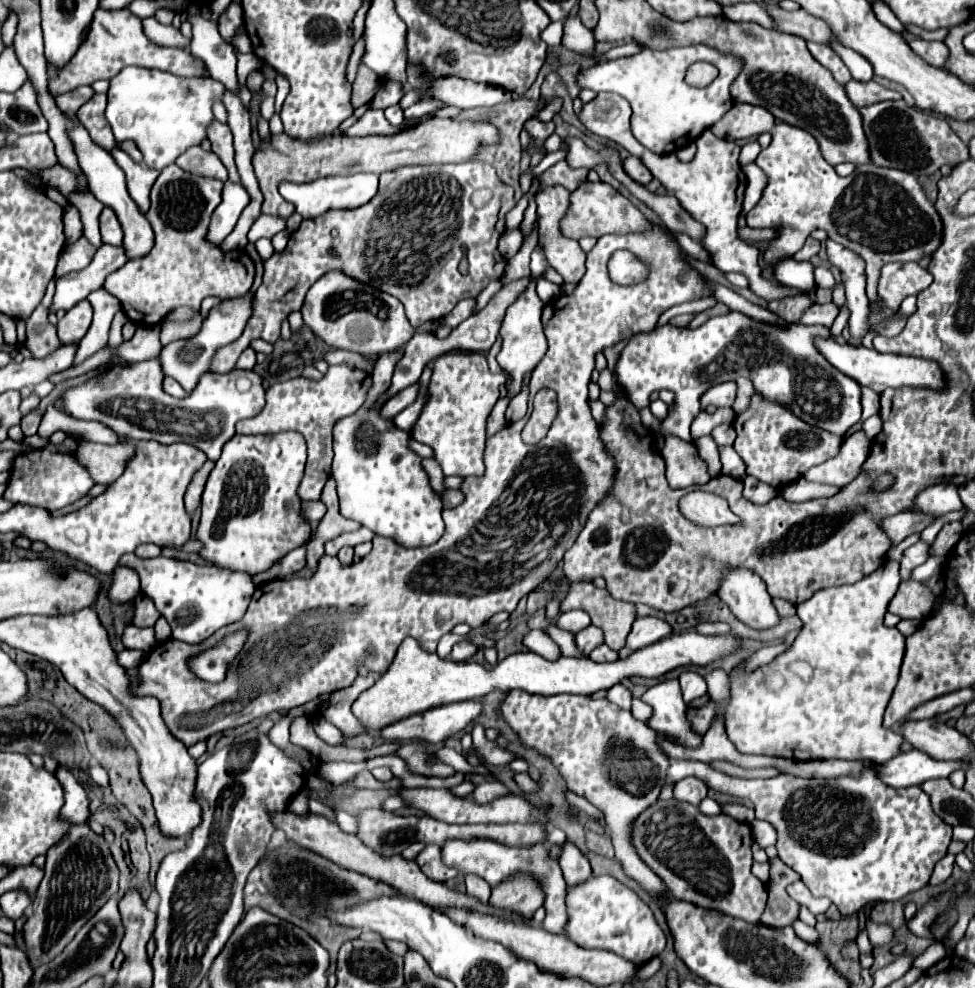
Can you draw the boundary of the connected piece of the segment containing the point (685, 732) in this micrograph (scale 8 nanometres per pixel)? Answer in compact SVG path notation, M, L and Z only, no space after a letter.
M666 680L648 688L640 700L650 704L654 710L646 726L650 726L656 734L674 738L686 748L698 748L702 744L702 734L696 734L686 718L686 704L682 700L678 680Z

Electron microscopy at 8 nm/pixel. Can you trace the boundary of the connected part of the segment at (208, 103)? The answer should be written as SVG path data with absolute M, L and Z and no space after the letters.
M126 66L110 78L106 120L118 142L134 140L144 154L144 164L162 170L190 146L200 146L208 138L208 128L216 120L212 106L222 102L228 88L214 78L182 78L162 70Z

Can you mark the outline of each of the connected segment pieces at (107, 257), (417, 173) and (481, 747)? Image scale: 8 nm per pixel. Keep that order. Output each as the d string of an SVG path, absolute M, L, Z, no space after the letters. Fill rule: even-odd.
M100 246L86 268L56 278L56 294L52 298L50 312L54 314L58 310L70 310L72 306L76 306L92 290L102 288L106 276L124 266L126 260L126 250L122 250L122 246Z
M468 160L464 164L436 164L436 166L402 166L392 172L380 174L380 188L378 194L360 208L346 208L346 210L328 210L318 218L302 220L300 228L290 236L288 246L284 252L274 254L268 260L268 270L264 270L262 286L256 290L252 302L252 316L244 328L244 334L218 350L212 372L230 372L242 354L248 348L252 338L262 338L274 344L280 336L282 320L292 312L300 310L308 288L326 272L330 270L344 270L352 278L360 282L372 284L392 296L396 296L404 308L410 324L414 328L446 318L452 308L464 298L478 298L480 292L492 282L500 280L506 268L506 258L498 250L498 240L506 230L506 214L516 206L514 188L504 184L496 168L480 162ZM478 190L490 190L492 198L484 206L472 204L472 194ZM380 216L380 234L374 234L372 222Z
M479 724L474 725L471 736L474 747L482 755L484 766L488 766L488 764L490 766L502 766L502 764L508 764L508 762L520 758L518 754L500 746L496 740L488 740L485 736L485 729Z

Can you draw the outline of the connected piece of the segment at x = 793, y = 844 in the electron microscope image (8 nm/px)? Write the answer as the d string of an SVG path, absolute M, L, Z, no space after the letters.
M668 758L668 768L666 768L666 782L664 786L668 784L676 784L678 780L682 778L688 778L688 776L694 776L702 782L706 782L706 786L710 790L716 790L716 792L722 792L722 794L728 794L728 796L736 796L736 798L744 798L744 800L750 800L754 804L754 810L756 810L756 818L760 820L766 820L770 822L776 832L778 832L778 842L776 842L776 848L778 848L778 856L784 864L788 864L792 870L796 870L800 876L802 876L802 882L810 888L810 892L816 896L816 898L830 898L838 910L842 914L856 914L858 908L862 908L864 904L872 902L872 900L880 900L880 902L890 902L890 900L900 900L904 898L908 892L914 892L914 890L920 890L928 884L930 880L930 874L936 866L936 862L940 862L940 858L946 856L946 850L948 850L948 844L952 840L952 826L946 824L940 816L936 816L932 812L932 806L930 806L930 798L928 794L920 788L920 786L912 786L912 788L890 788L890 786L884 786L874 774L870 772L864 772L860 778L840 778L840 780L824 780L824 778L798 778L798 776L792 776L792 774L780 774L776 778L736 778L736 776L728 776L716 768L712 768L708 762L700 762L700 760L676 760L676 758Z

